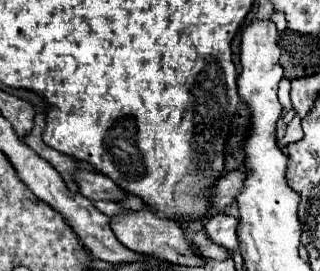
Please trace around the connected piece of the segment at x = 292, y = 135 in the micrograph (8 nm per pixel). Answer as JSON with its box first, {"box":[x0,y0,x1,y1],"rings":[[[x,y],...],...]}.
{"box":[279,117,303,149],"rings":[[[293,117],[293,121],[291,121],[291,123],[289,123],[289,127],[287,127],[287,135],[279,141],[279,149],[287,147],[289,143],[299,141],[299,139],[301,139],[301,135],[303,135],[303,131],[301,131],[301,119],[299,119],[299,117]]]}

